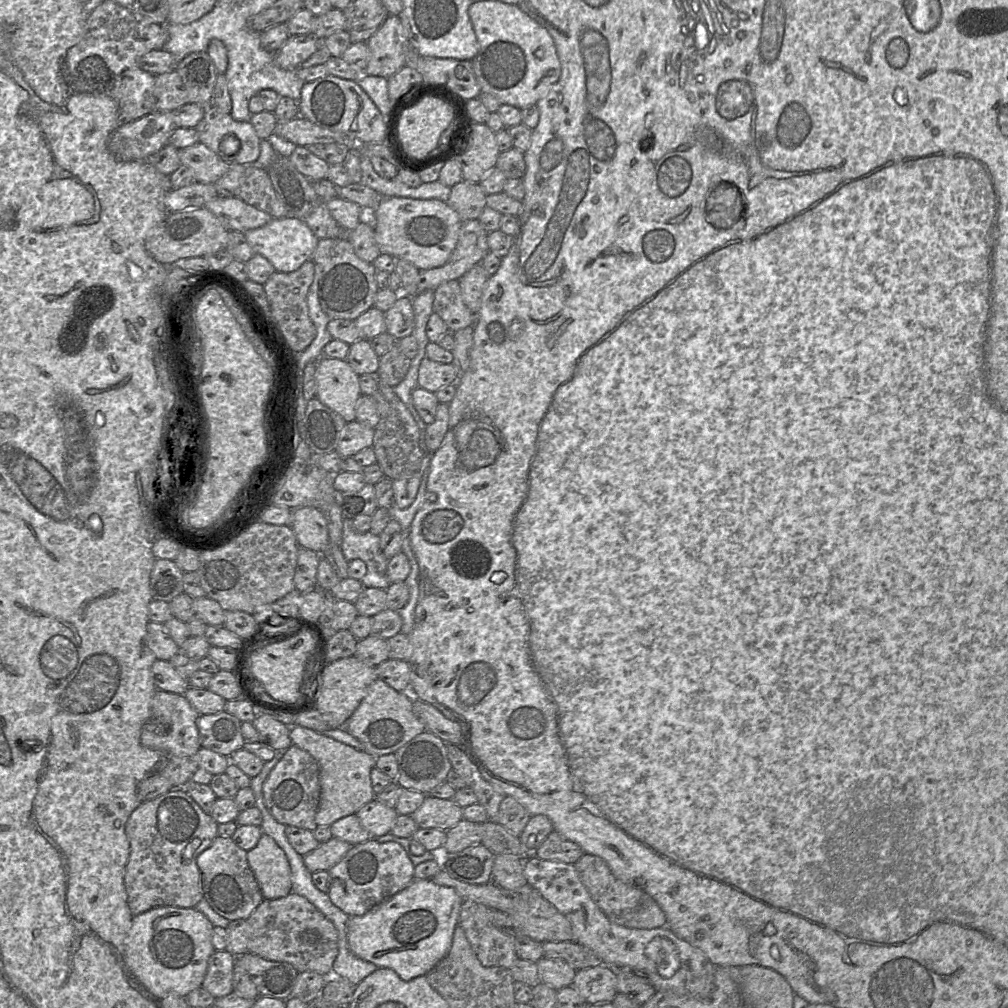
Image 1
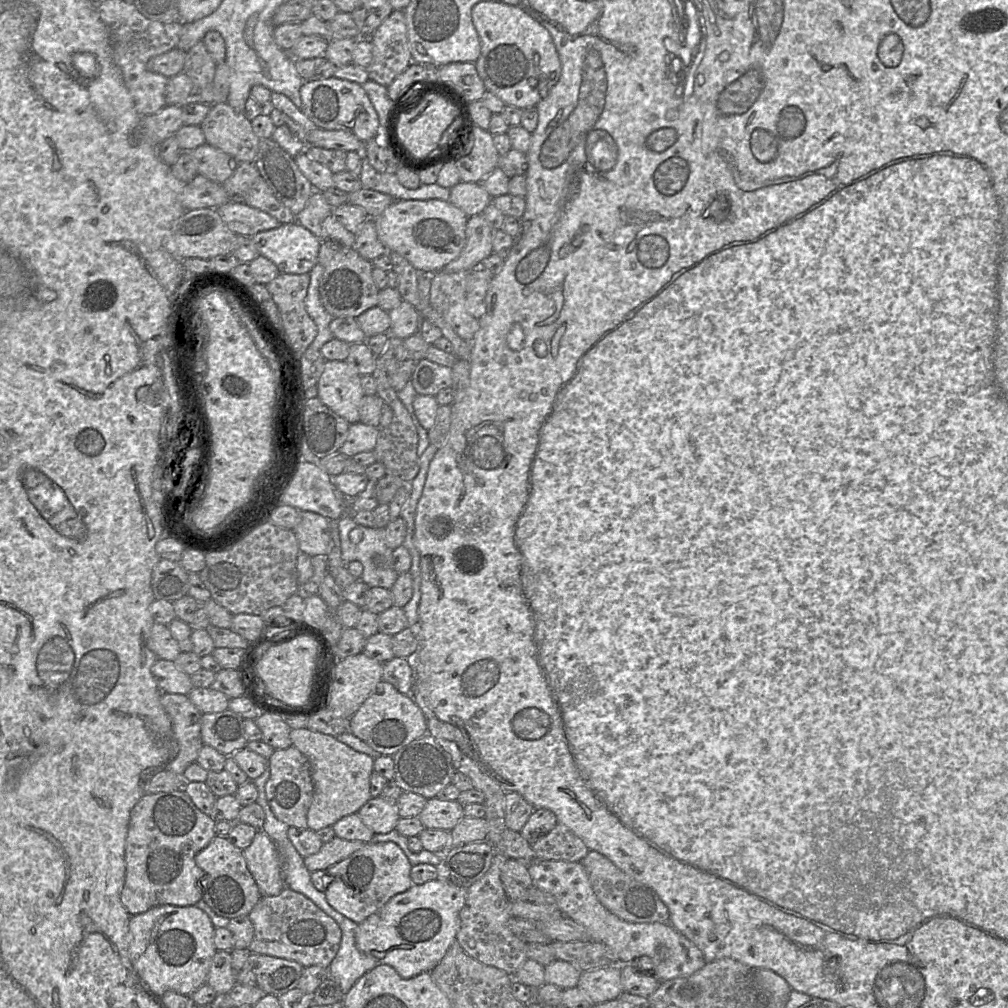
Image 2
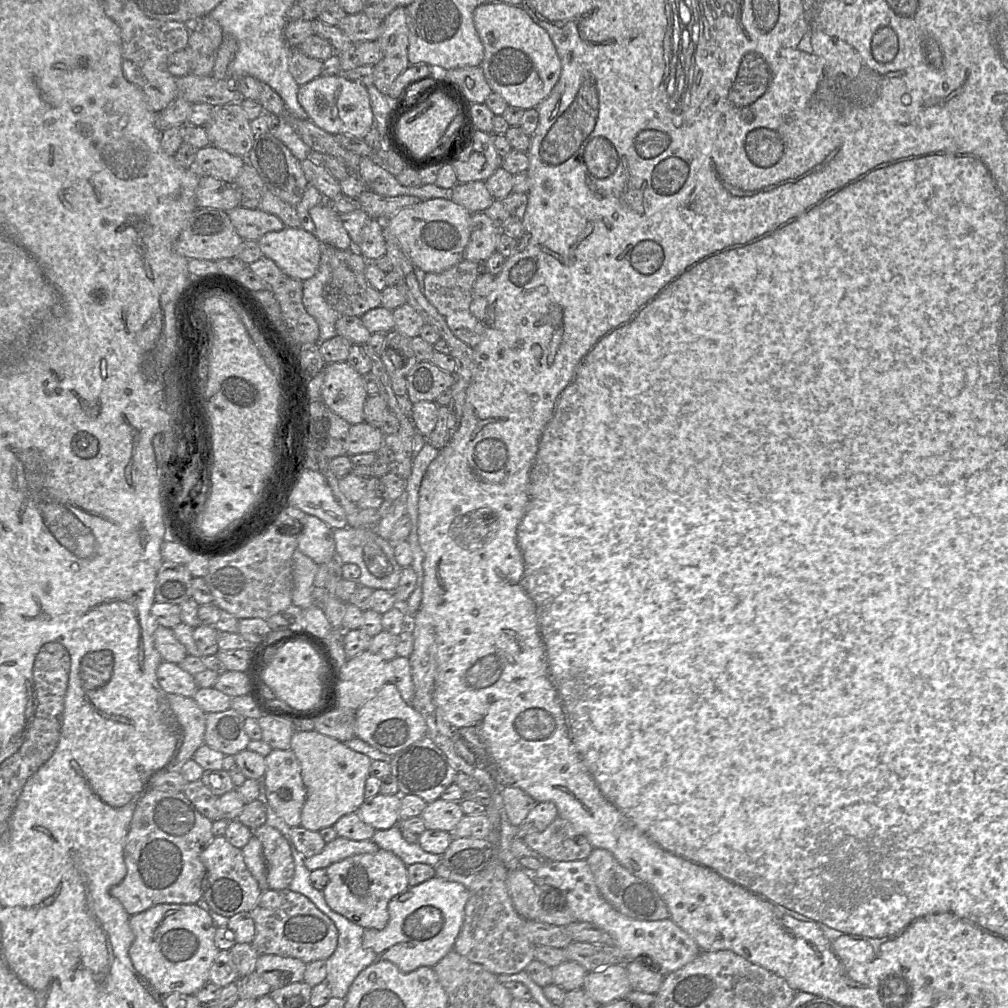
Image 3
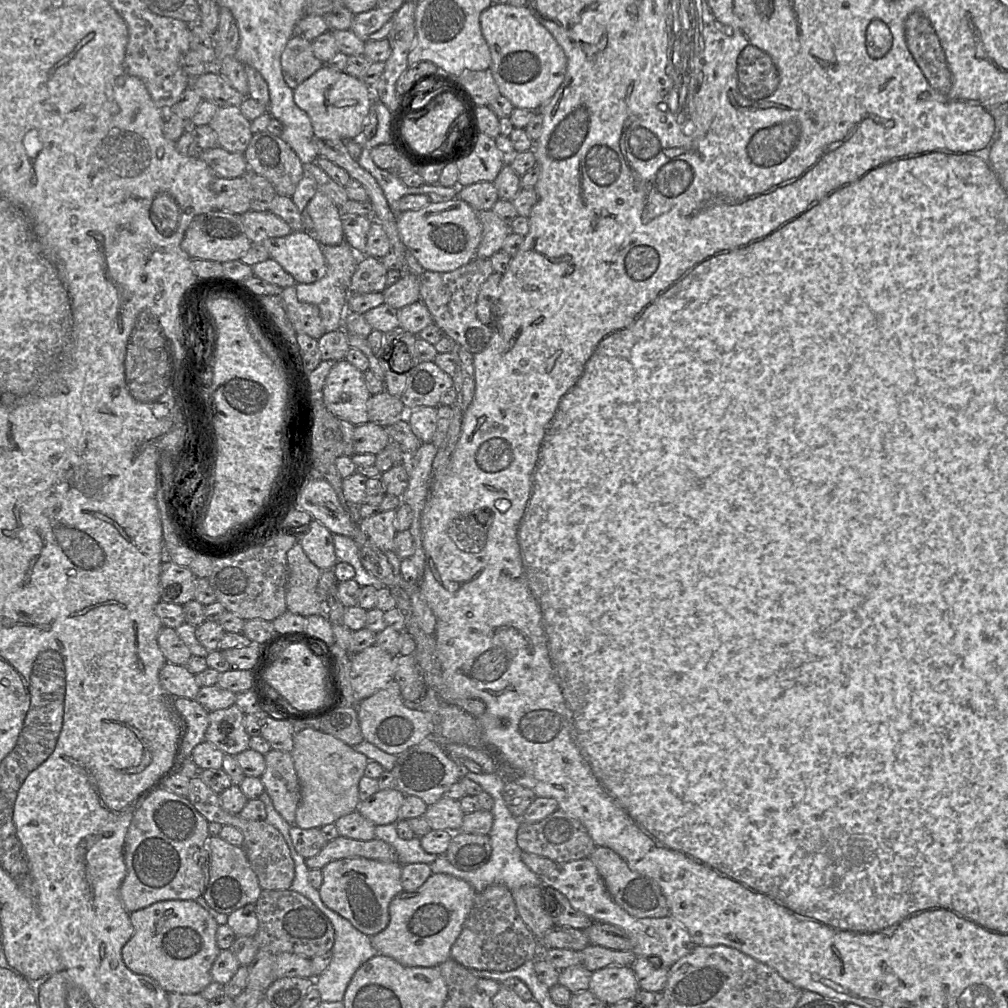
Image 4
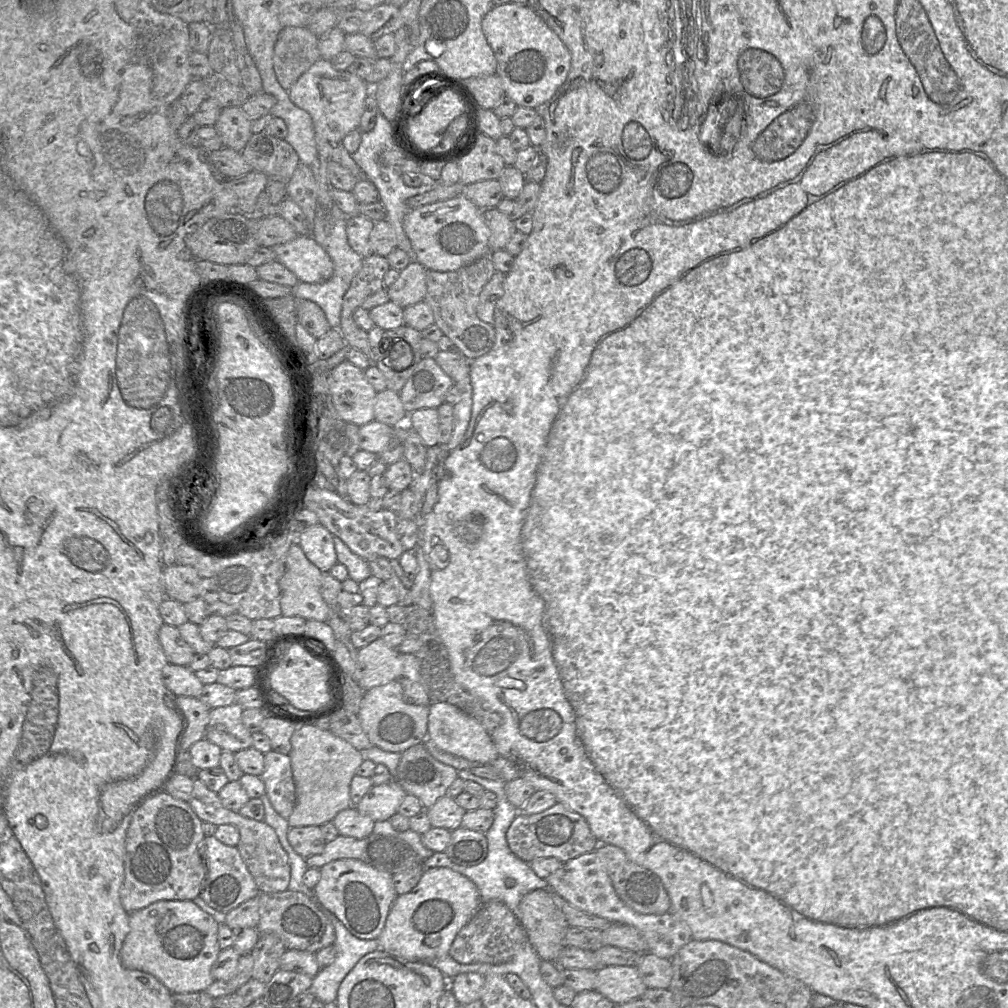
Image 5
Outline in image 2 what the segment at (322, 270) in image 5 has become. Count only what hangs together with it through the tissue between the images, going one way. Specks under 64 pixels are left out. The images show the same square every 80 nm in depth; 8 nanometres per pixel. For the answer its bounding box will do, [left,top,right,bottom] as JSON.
[251,221,321,273]

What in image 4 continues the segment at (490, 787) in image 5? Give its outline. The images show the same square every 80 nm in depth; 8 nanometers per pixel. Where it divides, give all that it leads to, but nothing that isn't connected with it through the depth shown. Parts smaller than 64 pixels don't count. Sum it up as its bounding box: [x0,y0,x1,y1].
[429,763,541,893]

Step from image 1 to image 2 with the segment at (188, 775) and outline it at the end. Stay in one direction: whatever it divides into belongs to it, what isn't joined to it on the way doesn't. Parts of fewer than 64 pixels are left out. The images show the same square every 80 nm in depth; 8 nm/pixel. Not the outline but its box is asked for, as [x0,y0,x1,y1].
[161,693,202,776]

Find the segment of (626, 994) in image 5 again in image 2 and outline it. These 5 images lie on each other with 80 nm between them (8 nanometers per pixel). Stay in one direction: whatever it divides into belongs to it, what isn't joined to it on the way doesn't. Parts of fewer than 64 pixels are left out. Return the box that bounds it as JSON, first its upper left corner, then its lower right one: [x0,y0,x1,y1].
[578,965,622,1004]

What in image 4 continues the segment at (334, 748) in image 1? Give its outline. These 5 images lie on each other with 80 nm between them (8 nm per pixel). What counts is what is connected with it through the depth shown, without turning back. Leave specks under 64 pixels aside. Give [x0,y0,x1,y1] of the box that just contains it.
[290,728,370,829]

